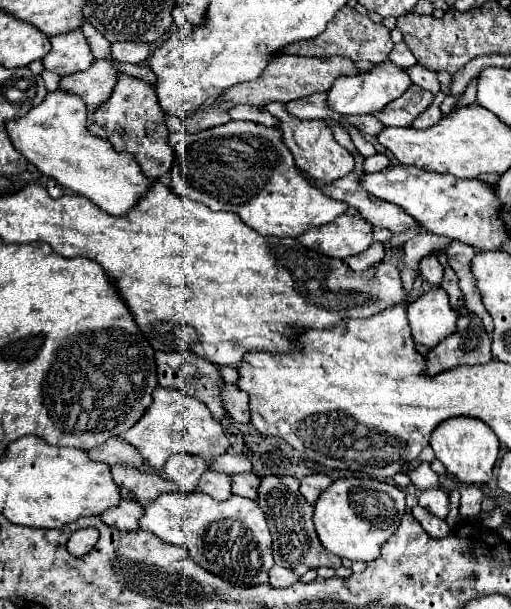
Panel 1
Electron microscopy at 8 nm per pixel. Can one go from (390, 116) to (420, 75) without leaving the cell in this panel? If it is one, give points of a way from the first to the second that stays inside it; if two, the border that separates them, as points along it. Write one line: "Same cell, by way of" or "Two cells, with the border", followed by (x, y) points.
Two cells, with the border (412, 84), (416, 84), (417, 86), (423, 88), (423, 90), (428, 90), (429, 92), (432, 92), (434, 95)

